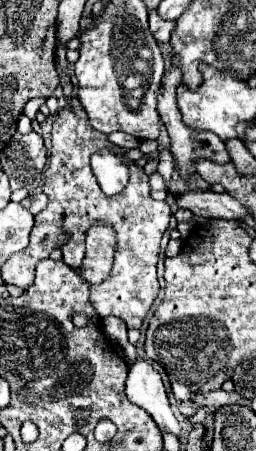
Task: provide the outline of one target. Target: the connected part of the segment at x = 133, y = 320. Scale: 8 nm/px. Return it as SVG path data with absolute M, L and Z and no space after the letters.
M70 96L68 104L54 120L50 166L42 186L42 192L48 196L48 204L36 216L36 222L56 222L70 232L68 244L62 246L62 260L70 268L80 268L84 258L86 230L92 224L108 224L114 228L116 250L112 272L102 284L90 288L90 302L100 318L118 316L126 322L128 328L140 328L160 290L156 280L156 262L160 252L160 238L168 228L172 210L168 202L158 202L150 196L148 174L142 166L136 166L136 162L130 162L130 184L120 194L106 196L90 168L90 156L100 148L118 150L122 156L126 152L124 148L112 144L106 134L92 128L78 96Z

